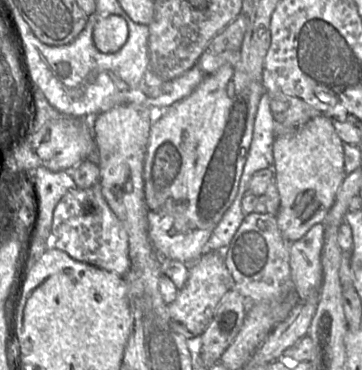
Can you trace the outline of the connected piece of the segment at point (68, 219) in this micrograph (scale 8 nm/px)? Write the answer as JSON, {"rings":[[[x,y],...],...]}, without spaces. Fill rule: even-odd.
{"rings":[[[100,184],[89,189],[70,189],[61,198],[55,207],[53,214],[51,247],[66,252],[77,261],[88,263],[121,276],[124,276],[130,269],[127,233],[119,219],[105,201],[101,193]]]}

